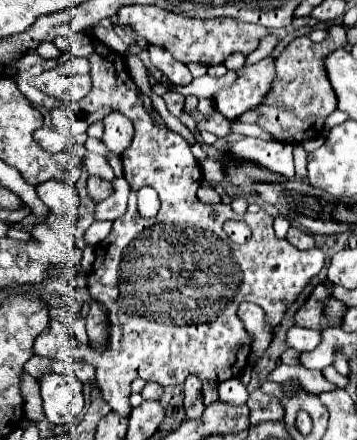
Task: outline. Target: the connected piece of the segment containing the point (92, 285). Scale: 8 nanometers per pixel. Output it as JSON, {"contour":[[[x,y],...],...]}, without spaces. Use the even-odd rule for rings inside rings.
{"contour":[[[77,33],[71,37],[69,53],[87,57],[91,61],[93,89],[81,100],[81,104],[84,105],[81,116],[85,119],[85,114],[101,111],[106,117],[111,111],[119,111],[127,115],[135,125],[133,153],[127,153],[127,157],[123,157],[123,177],[131,187],[129,207],[127,213],[113,223],[111,233],[107,235],[105,241],[101,241],[103,245],[101,243],[97,245],[93,271],[87,279],[89,295],[97,303],[105,305],[109,313],[109,339],[105,341],[103,347],[97,349],[91,345],[77,347],[79,361],[95,367],[97,385],[101,389],[103,399],[111,405],[113,411],[129,415],[131,381],[137,377],[145,381],[155,381],[161,387],[181,385],[185,383],[187,375],[199,377],[201,383],[215,385],[231,377],[239,377],[241,371],[247,367],[247,359],[251,353],[251,335],[245,331],[241,319],[237,317],[239,303],[253,301],[261,305],[269,319],[269,327],[273,329],[279,327],[287,307],[297,301],[297,297],[303,293],[309,281],[323,269],[325,255],[319,249],[299,251],[287,239],[277,239],[273,231],[273,217],[265,211],[245,213],[243,217],[237,217],[231,205],[227,205],[227,209],[213,209],[213,205],[197,201],[195,191],[201,185],[201,173],[193,173],[201,171],[197,159],[193,157],[183,137],[173,135],[169,129],[157,129],[153,125],[153,119],[147,115],[143,107],[137,85],[133,83],[131,75],[125,69],[125,57],[107,49],[101,41],[91,39],[87,33]],[[145,185],[151,185],[159,193],[161,201],[159,213],[151,219],[141,217],[135,203],[135,193]],[[229,217],[247,221],[247,225],[253,229],[253,237],[249,239],[249,243],[233,245],[227,239],[223,223]]]}

